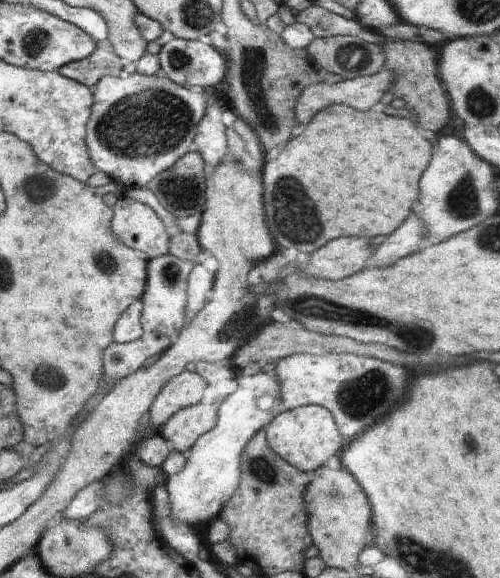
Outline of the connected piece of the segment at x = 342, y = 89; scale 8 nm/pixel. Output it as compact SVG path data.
M383 68L373 76L344 79L342 82L331 85L325 82L309 85L301 91L299 98L296 100L295 116L297 116L297 120L301 124L307 124L309 118L313 118L319 110L331 105L347 105L348 107L351 106L351 108L357 108L357 110L371 110L372 106L375 106L381 100L385 91L392 88L395 77L396 75L389 69Z

